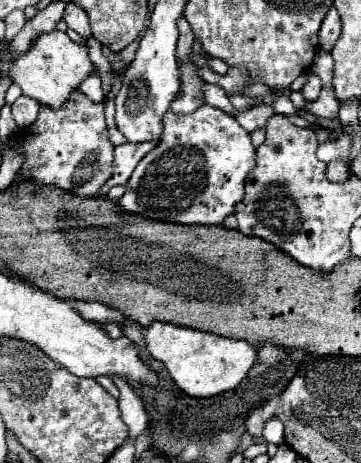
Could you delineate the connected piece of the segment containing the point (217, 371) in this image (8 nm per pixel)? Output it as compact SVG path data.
M155 321L145 331L145 343L151 357L161 361L175 385L191 397L213 397L227 389L235 389L259 359L257 349L247 341L237 341L161 321Z

